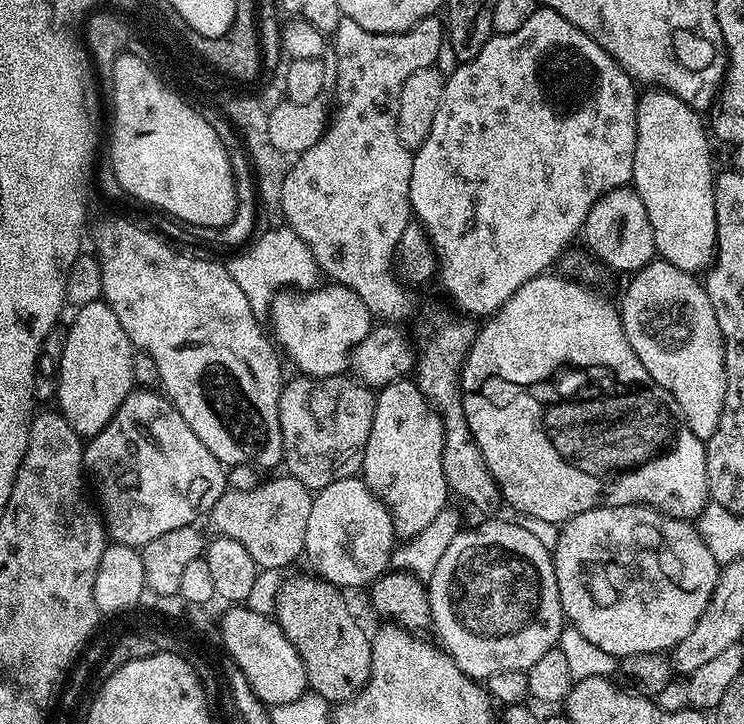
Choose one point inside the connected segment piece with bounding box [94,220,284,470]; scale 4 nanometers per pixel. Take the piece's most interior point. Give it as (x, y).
(216, 365)

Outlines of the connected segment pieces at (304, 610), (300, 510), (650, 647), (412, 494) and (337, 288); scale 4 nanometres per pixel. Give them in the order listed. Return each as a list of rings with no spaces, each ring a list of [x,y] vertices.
[[[315,575],[292,576],[283,581],[276,595],[274,619],[298,650],[311,691],[339,706],[364,689],[370,674],[372,642],[348,613],[341,589]]]
[[[281,474],[277,480],[268,480],[265,484],[263,481],[254,490],[226,490],[212,507],[211,531],[218,536],[234,538],[234,542],[246,546],[257,569],[287,569],[287,564],[304,556],[306,522],[310,522],[312,497],[313,493],[302,486],[302,482],[287,474]]]
[[[627,504],[586,510],[575,516],[573,520],[565,520],[559,532],[560,537],[556,540],[556,552],[554,551],[554,579],[558,582],[558,594],[567,623],[579,630],[585,638],[590,638],[594,646],[599,646],[601,650],[606,650],[612,656],[623,658],[643,652],[664,652],[675,648],[678,642],[682,642],[682,638],[686,638],[686,634],[690,634],[690,630],[694,630],[698,618],[702,618],[714,594],[718,575],[716,559],[714,554],[710,554],[706,542],[702,542],[700,533],[687,520],[675,520],[672,516],[666,516],[663,512],[657,512],[656,509],[643,504]]]
[[[411,379],[396,380],[376,392],[374,426],[366,442],[362,479],[388,508],[401,541],[417,536],[449,503],[444,471],[444,423]]]
[[[335,282],[325,285],[325,288],[317,286],[307,290],[281,290],[272,298],[271,335],[283,355],[292,359],[293,366],[297,368],[295,371],[306,376],[347,373],[353,350],[374,327],[372,311],[366,302],[362,302],[362,298],[358,298],[358,294],[354,294],[354,290]]]

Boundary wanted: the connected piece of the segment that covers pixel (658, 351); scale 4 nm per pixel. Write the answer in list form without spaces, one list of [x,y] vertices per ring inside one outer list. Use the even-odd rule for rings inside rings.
[[[663,258],[653,259],[631,277],[624,297],[618,300],[620,321],[626,334],[626,342],[638,354],[638,362],[646,366],[646,374],[654,378],[658,386],[665,388],[678,402],[679,415],[698,439],[707,442],[720,428],[720,419],[726,398],[728,371],[724,369],[724,335],[718,326],[714,306],[708,297],[708,289],[696,281],[693,273],[674,266]]]

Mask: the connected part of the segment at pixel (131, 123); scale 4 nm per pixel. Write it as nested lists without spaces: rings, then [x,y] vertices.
[[[129,50],[121,53],[114,62],[110,88],[112,104],[116,113],[112,116],[112,154],[110,161],[114,174],[124,187],[125,193],[144,204],[153,204],[180,220],[185,220],[193,229],[198,226],[221,228],[234,218],[236,213],[235,178],[232,176],[228,150],[219,140],[214,127],[207,122],[204,112],[195,112],[176,92],[171,92],[151,66]]]

